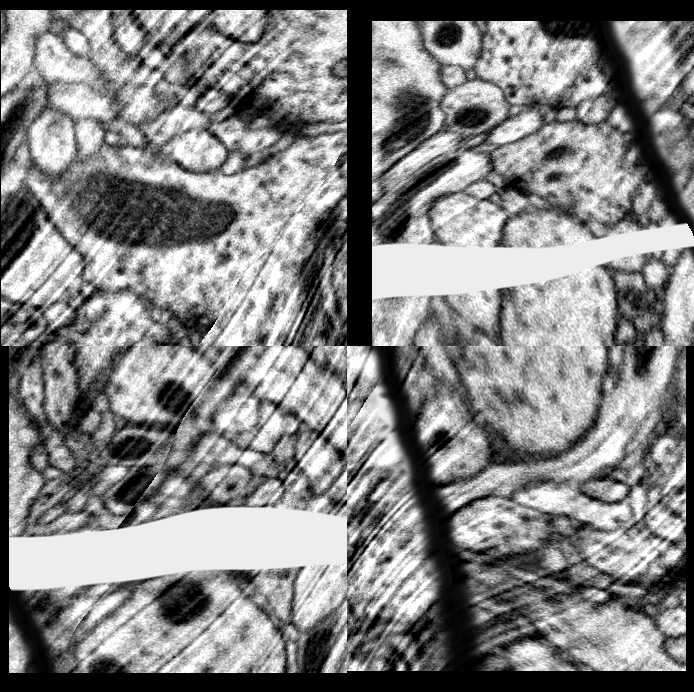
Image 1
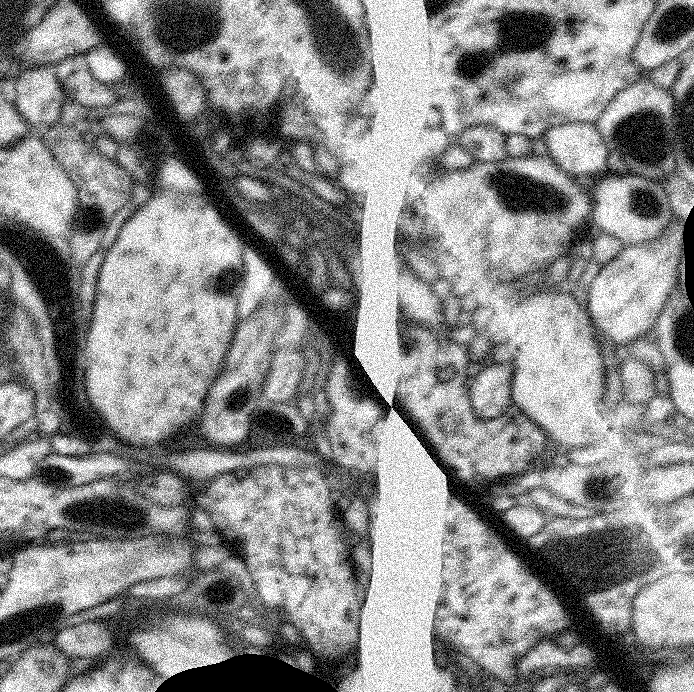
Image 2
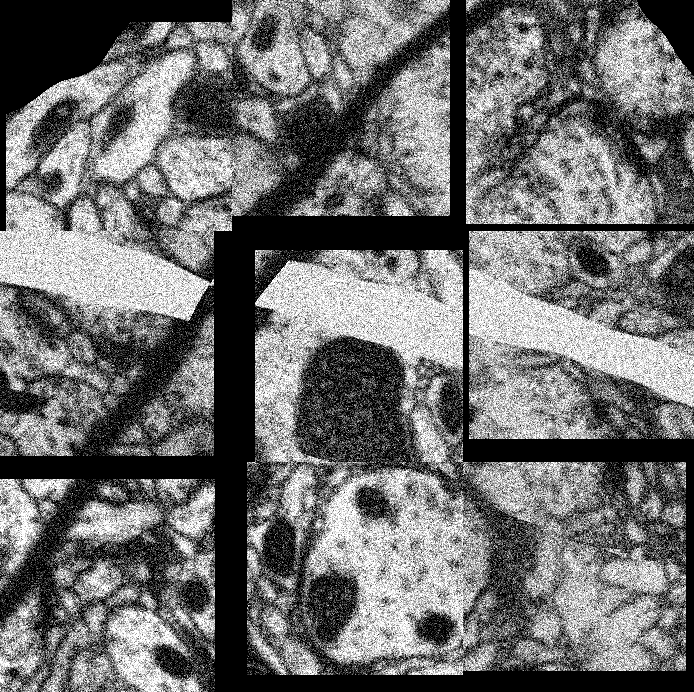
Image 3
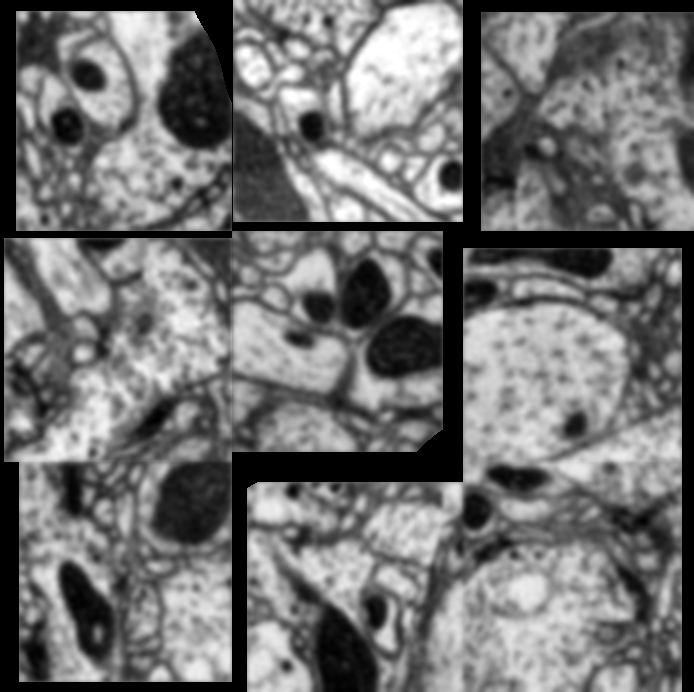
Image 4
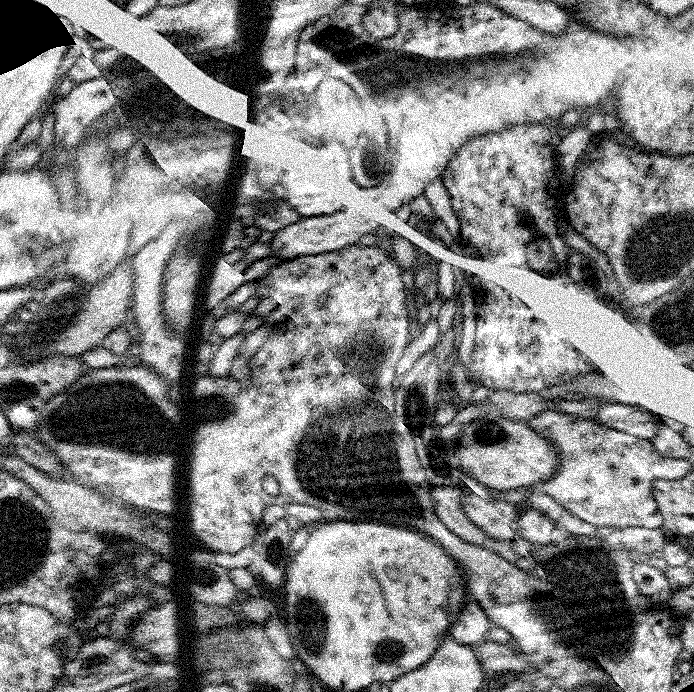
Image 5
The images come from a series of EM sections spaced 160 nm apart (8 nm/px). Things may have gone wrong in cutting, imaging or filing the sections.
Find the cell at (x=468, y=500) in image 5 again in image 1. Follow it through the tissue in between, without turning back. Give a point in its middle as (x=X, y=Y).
(x=554, y=499)

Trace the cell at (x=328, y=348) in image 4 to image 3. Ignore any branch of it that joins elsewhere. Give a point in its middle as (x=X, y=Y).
(x=191, y=165)

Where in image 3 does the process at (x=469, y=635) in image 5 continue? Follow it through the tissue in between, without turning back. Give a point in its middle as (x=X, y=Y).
(x=463, y=638)

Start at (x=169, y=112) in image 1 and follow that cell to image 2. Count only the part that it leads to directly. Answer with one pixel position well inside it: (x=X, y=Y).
(x=544, y=497)

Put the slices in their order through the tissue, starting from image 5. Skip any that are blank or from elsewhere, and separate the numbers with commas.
5, 3, 1, 2, 4

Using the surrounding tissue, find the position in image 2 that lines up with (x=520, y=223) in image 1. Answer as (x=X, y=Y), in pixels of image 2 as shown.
(x=570, y=292)

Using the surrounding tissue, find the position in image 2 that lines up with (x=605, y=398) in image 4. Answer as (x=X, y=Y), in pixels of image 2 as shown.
(x=210, y=249)

